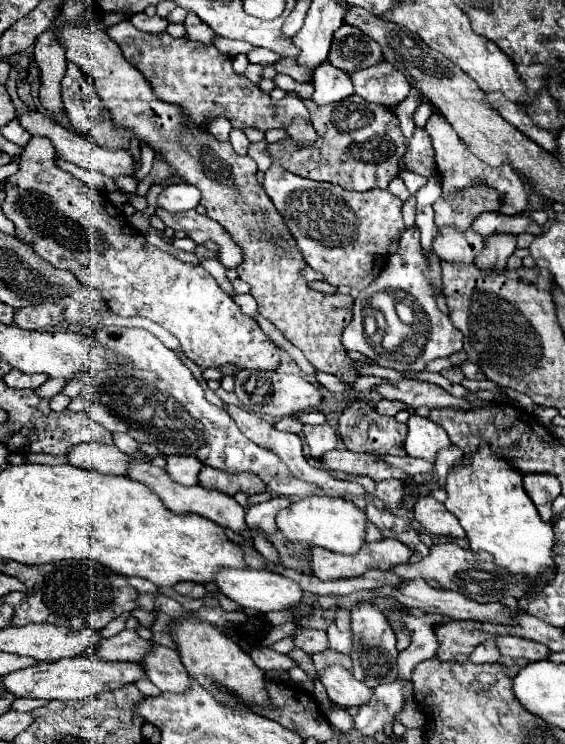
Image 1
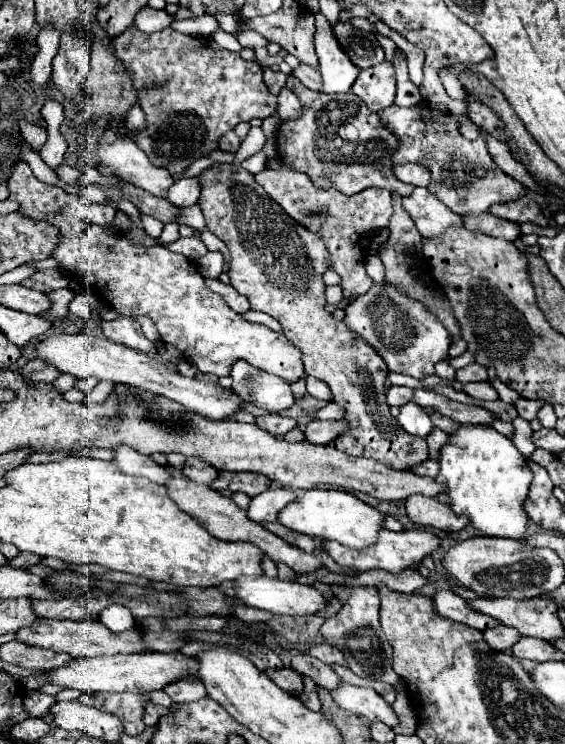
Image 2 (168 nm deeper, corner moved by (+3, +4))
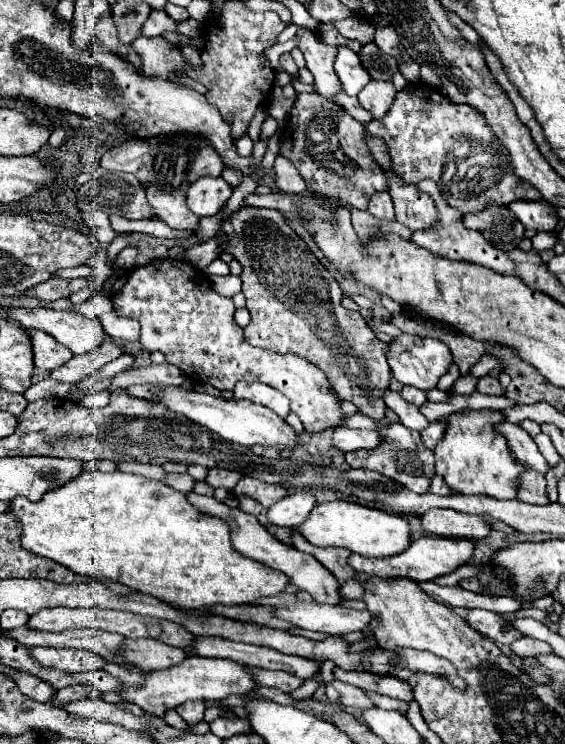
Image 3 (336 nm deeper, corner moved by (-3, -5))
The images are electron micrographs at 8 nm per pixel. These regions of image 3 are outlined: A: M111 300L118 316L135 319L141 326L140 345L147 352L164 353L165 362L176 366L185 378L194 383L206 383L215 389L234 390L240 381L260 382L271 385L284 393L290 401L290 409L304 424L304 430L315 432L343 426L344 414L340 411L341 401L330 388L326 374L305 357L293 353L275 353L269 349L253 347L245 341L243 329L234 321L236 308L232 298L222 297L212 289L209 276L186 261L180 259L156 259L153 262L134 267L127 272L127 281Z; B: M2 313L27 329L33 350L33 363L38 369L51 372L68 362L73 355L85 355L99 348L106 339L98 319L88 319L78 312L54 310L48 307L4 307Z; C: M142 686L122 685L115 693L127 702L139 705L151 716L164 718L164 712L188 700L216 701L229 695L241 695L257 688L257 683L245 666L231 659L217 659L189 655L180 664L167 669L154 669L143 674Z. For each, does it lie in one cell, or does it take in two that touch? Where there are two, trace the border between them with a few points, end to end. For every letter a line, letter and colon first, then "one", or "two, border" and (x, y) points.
A: one
B: two, border (27, 330), (29, 328), (37, 328), (47, 332), (73, 354)
C: one

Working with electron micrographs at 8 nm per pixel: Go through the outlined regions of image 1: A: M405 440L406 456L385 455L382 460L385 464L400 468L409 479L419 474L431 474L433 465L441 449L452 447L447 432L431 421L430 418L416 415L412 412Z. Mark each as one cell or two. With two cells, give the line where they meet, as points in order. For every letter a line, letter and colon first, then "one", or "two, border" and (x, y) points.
A: two, border (406, 455), (408, 454), (414, 458), (423, 458), (431, 467)

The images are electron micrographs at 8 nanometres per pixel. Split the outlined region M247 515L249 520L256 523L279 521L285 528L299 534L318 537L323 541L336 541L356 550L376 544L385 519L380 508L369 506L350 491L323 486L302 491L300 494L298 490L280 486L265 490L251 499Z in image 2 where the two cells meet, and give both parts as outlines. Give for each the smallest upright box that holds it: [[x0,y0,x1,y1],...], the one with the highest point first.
[[247,486,298,523],[277,486,385,550]]

